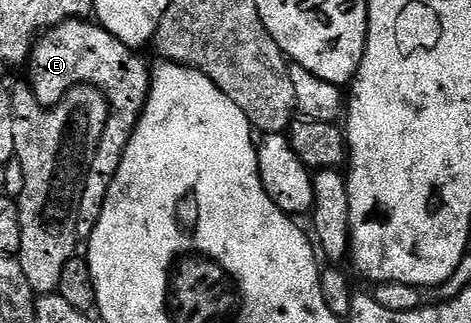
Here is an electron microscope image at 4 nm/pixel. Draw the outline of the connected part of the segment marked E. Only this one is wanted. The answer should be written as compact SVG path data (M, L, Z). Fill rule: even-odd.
M90 19L82 20L62 20L56 28L46 29L36 39L29 57L29 69L31 68L31 81L29 87L34 98L43 107L51 107L61 100L64 94L71 88L79 84L92 84L103 93L107 99L108 114L107 125L103 131L103 137L99 143L99 148L88 165L87 173L83 178L83 186L77 197L77 211L75 213L75 234L80 241L90 240L93 230L97 226L97 218L101 218L101 210L105 206L107 188L111 180L115 177L115 172L119 168L119 163L123 157L123 149L127 146L127 140L131 136L132 130L137 126L141 118L143 108L147 105L147 96L151 93L152 69L147 69L145 61L139 57L140 53L128 44L122 44L113 34L109 34L103 25L92 22Z

